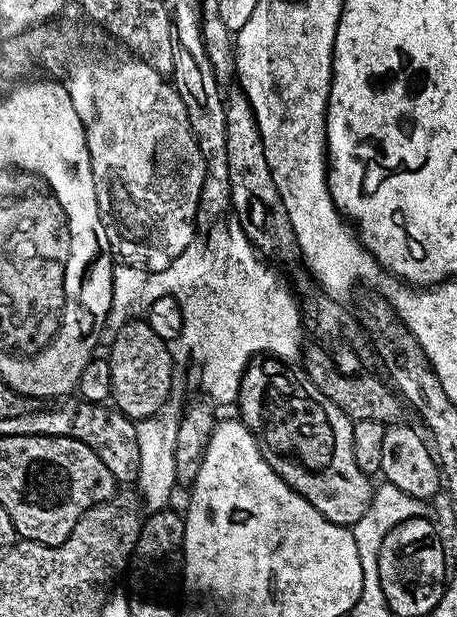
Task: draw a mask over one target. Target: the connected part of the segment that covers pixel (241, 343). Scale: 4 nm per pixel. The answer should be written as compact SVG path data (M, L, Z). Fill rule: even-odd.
M232 226L213 229L202 248L187 248L168 268L160 272L149 272L138 266L112 267L111 309L107 315L106 331L109 330L108 333L111 334L119 332L121 326L142 317L151 304L162 296L173 297L179 303L185 321L181 340L182 343L187 343L192 358L199 363L199 380L203 383L204 390L212 396L210 399L216 405L234 405L239 399L243 376L256 358L267 357L292 362L291 360L298 358L299 351L303 348L305 316L301 311L300 301L299 304L295 301L295 296L287 289L286 282L270 266L272 267L251 245L243 229Z

